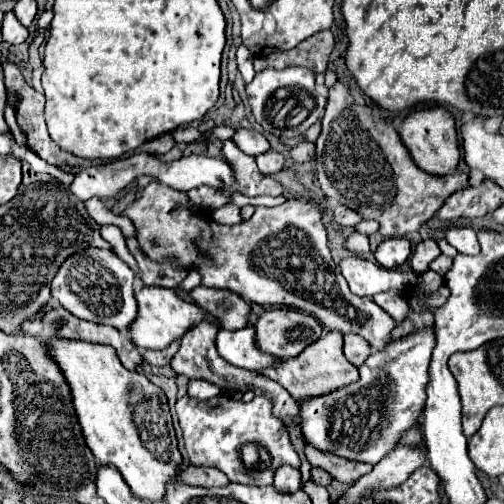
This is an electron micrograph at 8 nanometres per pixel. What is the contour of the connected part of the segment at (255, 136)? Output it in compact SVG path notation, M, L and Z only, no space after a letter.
M236 128L234 136L230 140L244 154L250 154L250 156L258 156L258 154L264 154L268 150L268 140L264 138L264 134L254 132L254 130L248 130L248 128Z

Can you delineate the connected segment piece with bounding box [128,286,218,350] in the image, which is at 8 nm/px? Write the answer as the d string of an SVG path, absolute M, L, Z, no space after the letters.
M144 286L142 290L134 292L136 302L138 302L138 318L134 320L134 326L130 326L130 340L138 346L138 348L150 348L150 350L164 350L170 346L172 340L182 338L184 332L198 324L200 320L210 320L214 324L216 318L210 316L208 312L204 312L202 308L184 302L180 296L174 296L174 290L162 288L162 286Z

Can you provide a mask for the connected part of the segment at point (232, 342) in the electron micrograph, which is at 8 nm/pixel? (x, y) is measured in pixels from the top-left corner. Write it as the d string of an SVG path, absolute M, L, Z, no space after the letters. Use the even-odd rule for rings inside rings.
M246 326L242 330L218 330L216 336L216 348L218 354L230 362L232 366L238 368L246 368L246 370L262 370L274 362L278 362L278 358L264 354L256 348L256 338L254 338L254 328Z

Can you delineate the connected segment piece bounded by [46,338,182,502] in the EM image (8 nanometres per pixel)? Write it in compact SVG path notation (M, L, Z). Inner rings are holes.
M52 338L46 342L46 350L62 368L62 376L74 396L74 410L86 446L96 460L104 466L114 466L136 498L162 500L166 482L182 470L166 394L146 376L126 370L112 346Z

